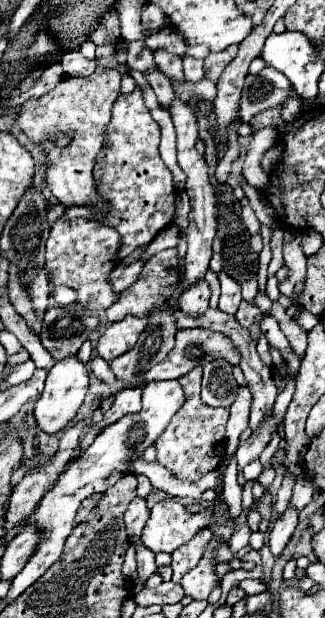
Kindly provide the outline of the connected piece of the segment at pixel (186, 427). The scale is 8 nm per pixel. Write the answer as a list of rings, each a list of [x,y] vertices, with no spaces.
[[[194,367],[188,375],[180,377],[180,385],[184,389],[186,401],[180,411],[172,417],[166,431],[154,443],[156,447],[156,461],[164,465],[178,481],[198,481],[208,471],[214,471],[222,465],[224,451],[226,451],[226,421],[228,409],[226,407],[210,407],[200,399],[200,379],[202,367]]]

